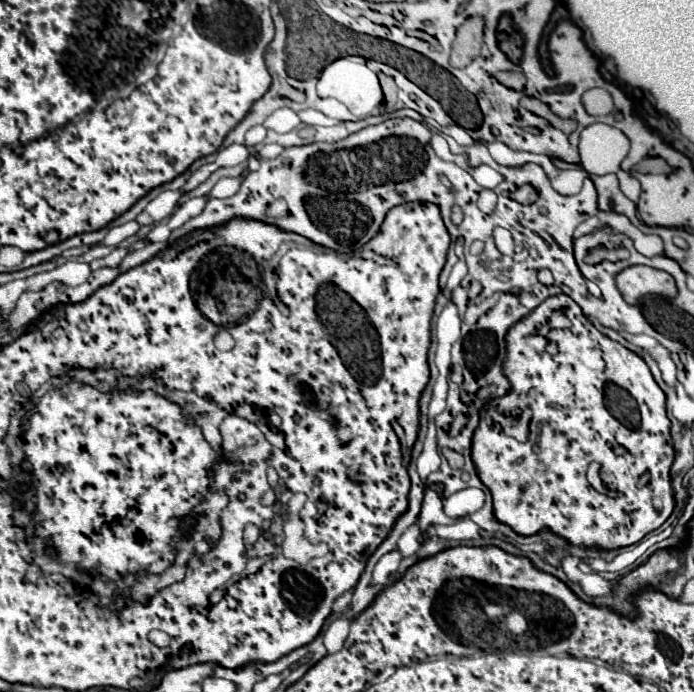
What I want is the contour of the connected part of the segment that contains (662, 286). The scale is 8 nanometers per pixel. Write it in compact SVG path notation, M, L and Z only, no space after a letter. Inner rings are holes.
M629 266L617 274L617 288L627 304L639 304L643 296L659 294L665 298L677 296L677 286L671 274L651 266Z

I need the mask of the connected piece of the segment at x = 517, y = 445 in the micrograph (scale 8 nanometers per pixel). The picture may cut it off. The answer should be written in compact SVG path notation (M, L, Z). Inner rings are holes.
M567 294L547 298L525 318L517 320L509 328L505 342L507 356L503 360L503 374L509 380L511 390L503 398L499 398L499 404L503 404L503 410L507 410L507 414L515 414L529 404L533 410L533 418L529 424L531 434L527 442L505 436L503 428L497 422L479 424L473 434L471 460L481 482L491 490L495 518L501 524L511 526L521 536L533 536L541 530L549 530L579 548L607 552L641 542L649 532L657 530L675 510L675 494L671 488L671 466L675 460L675 448L671 440L671 420L667 416L667 398L655 382L645 360L623 344L601 334L593 326L593 322L581 312L579 304L573 302ZM563 310L575 312L569 326L565 326L567 330L557 330L555 318L561 318ZM607 382L625 388L637 400L641 412L639 430L625 428L609 414L603 402L603 386ZM601 460L607 460L607 470L605 464L601 470L601 474L605 476L603 484L607 488L607 494L599 494L585 478L587 466ZM523 484L527 486L525 492L521 492Z

